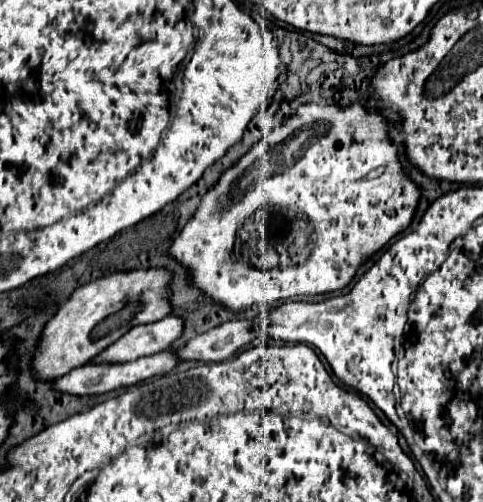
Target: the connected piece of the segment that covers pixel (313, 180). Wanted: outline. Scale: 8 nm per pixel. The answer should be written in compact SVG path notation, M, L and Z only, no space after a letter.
M308 104L300 106L292 118L254 144L238 164L222 174L218 184L204 194L194 218L174 240L170 254L190 268L196 286L220 300L230 314L238 314L235 320L248 320L243 318L245 311L258 309L260 314L276 300L344 288L368 256L408 228L418 200L420 190L402 170L396 146L386 134L384 118L370 114L362 104L346 110Z

